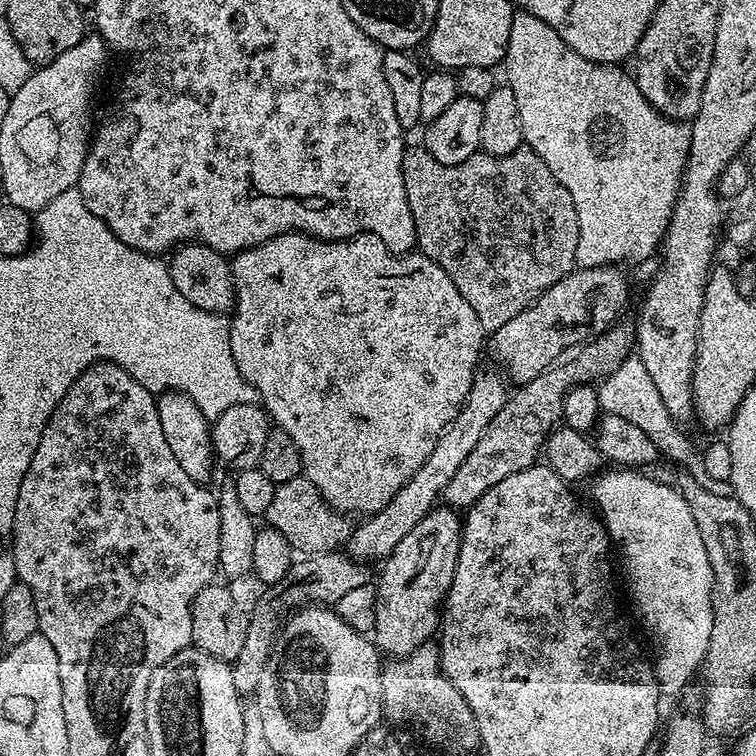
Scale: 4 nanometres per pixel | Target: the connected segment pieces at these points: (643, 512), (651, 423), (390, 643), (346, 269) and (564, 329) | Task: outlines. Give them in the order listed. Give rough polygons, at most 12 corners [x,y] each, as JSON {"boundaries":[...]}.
{"boundaries":[[[591,481],[628,600],[679,697],[710,646],[712,567],[686,498]],[[646,366],[599,381],[601,413],[634,422],[663,459],[702,490],[733,495],[706,474],[701,449],[666,410]],[[436,506],[383,561],[374,643],[437,635],[462,516]],[[373,232],[235,253],[234,366],[335,512],[382,511],[486,333]],[[577,267],[490,336],[520,386],[621,319],[628,280]]]}

